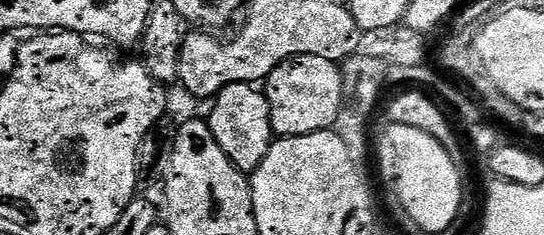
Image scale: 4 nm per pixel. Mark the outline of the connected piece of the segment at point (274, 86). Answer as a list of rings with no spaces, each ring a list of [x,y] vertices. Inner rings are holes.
[[[295,56],[277,65],[263,91],[271,110],[271,126],[278,137],[306,136],[332,129],[343,102],[341,68],[327,58]]]

